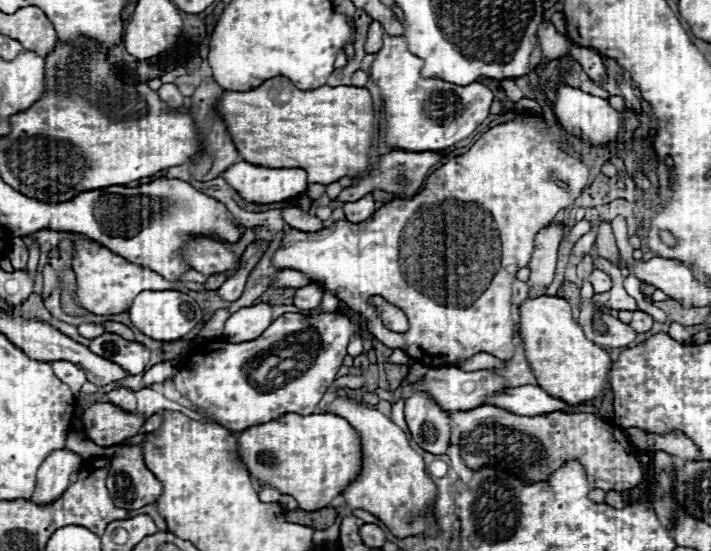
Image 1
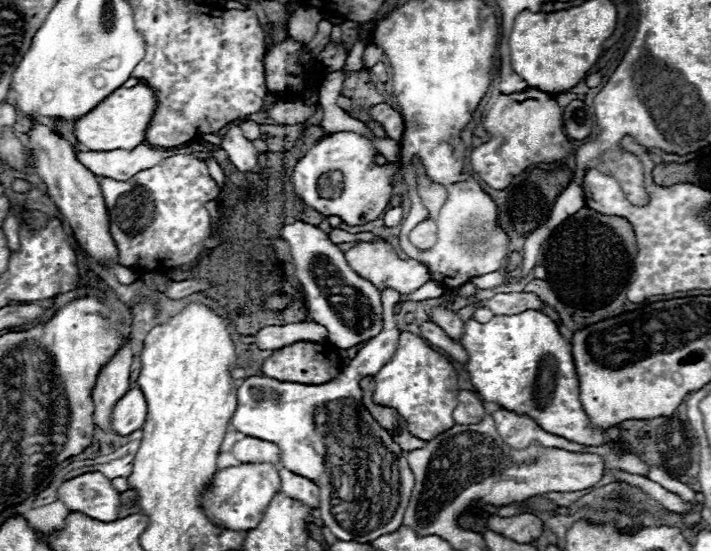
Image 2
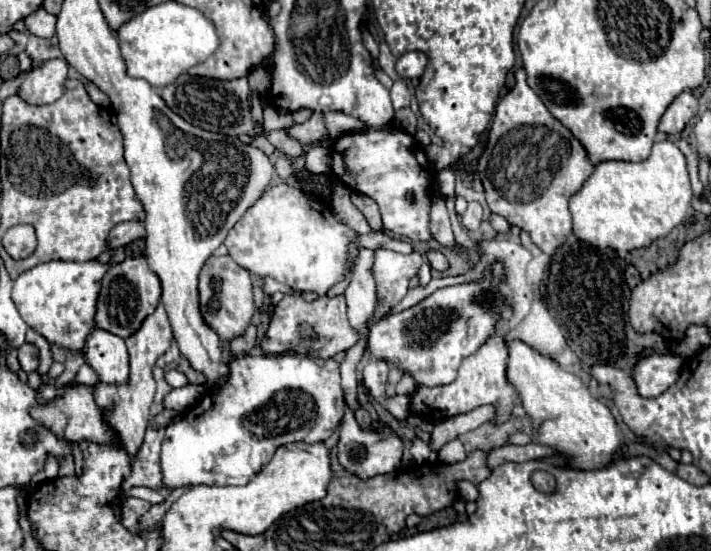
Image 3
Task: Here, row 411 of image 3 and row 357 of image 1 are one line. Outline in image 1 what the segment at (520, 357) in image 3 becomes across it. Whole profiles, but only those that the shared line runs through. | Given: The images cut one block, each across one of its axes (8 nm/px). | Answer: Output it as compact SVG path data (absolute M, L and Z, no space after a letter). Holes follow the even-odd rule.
M526 298L520 304L520 322L516 326L524 342L526 362L534 370L538 386L542 386L548 394L568 404L582 404L602 394L604 386L608 384L612 360L600 346L584 336L582 328L574 322L570 304L564 298Z

